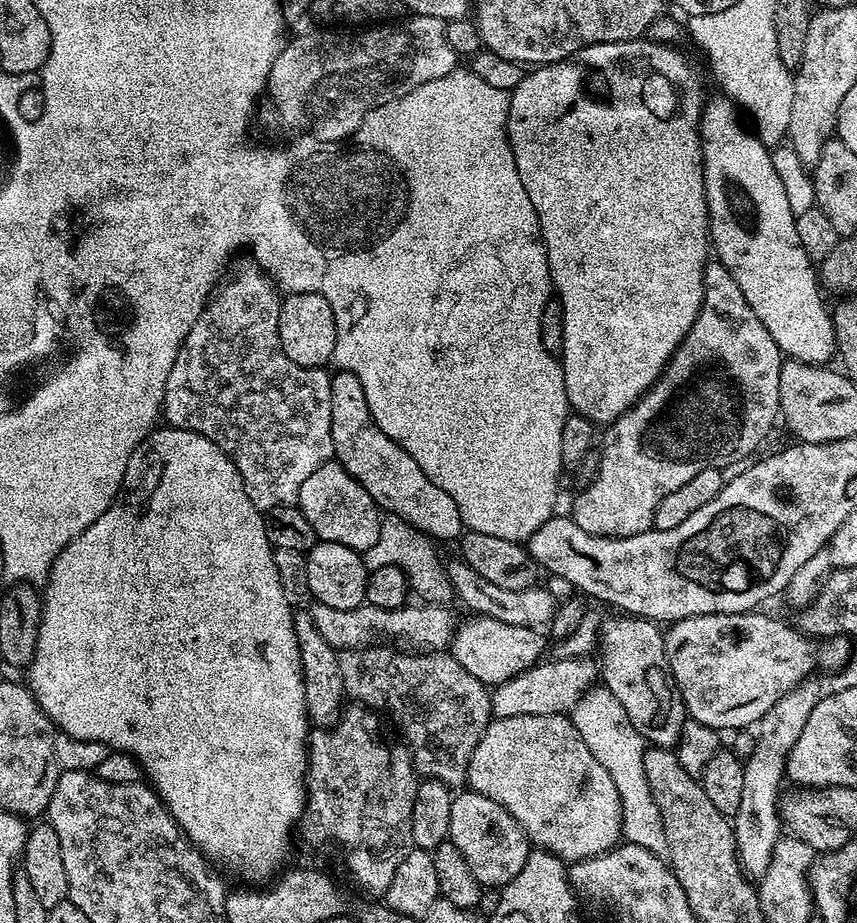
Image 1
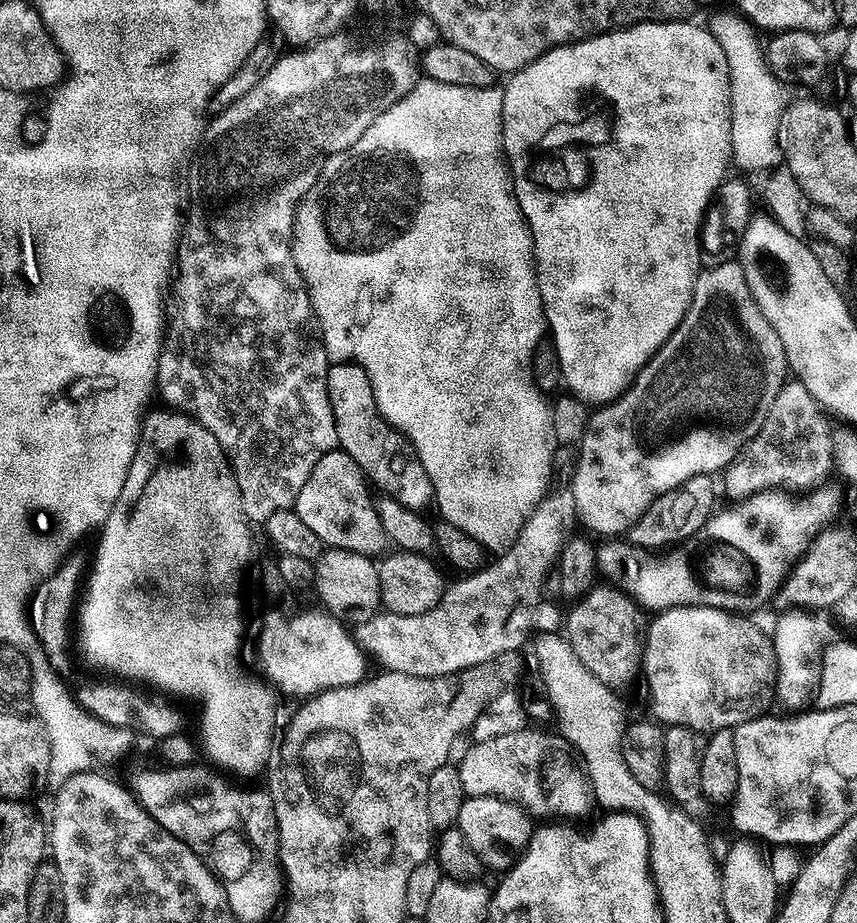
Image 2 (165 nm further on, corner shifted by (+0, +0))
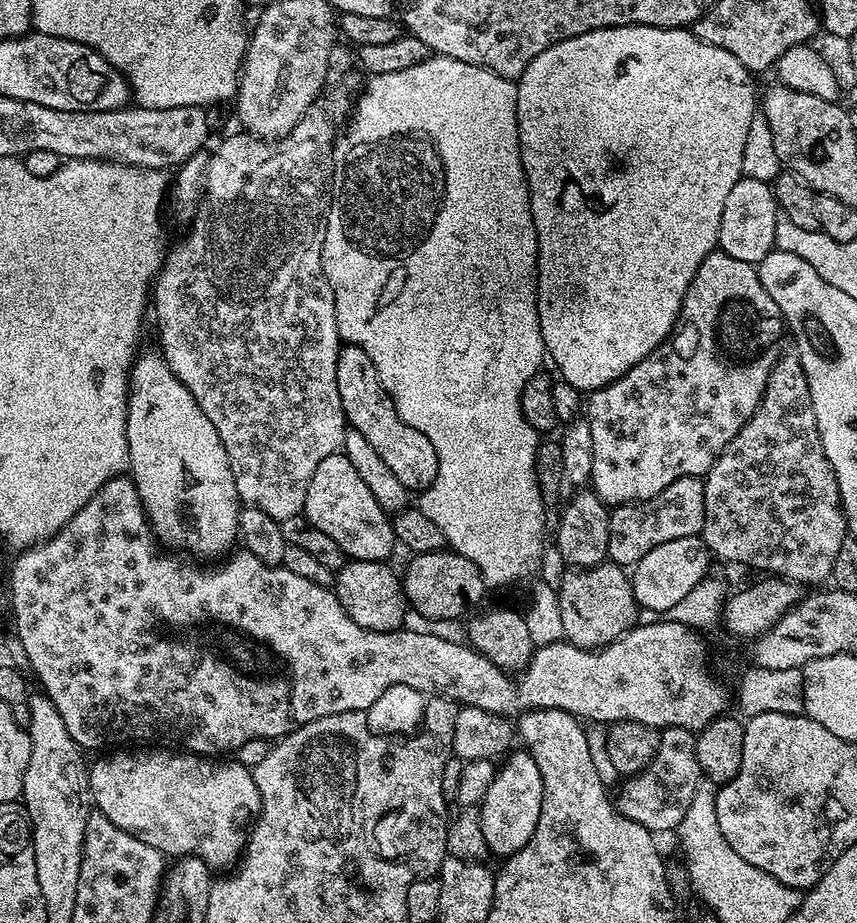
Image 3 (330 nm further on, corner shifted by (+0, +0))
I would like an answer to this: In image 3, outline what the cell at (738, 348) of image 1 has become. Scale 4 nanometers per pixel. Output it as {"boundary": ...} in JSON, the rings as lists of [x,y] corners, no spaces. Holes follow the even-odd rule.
{"boundary":[[[722,251],[711,252],[711,254],[704,259],[702,266],[698,266],[698,274],[694,274],[694,278],[690,282],[690,286],[686,290],[684,295],[684,301],[680,307],[680,316],[676,320],[676,325],[672,327],[672,333],[663,340],[660,345],[653,350],[646,358],[642,358],[642,362],[638,362],[638,366],[634,366],[626,374],[622,374],[622,378],[618,378],[614,382],[610,382],[605,388],[598,388],[595,392],[591,393],[586,400],[586,419],[590,426],[590,438],[594,438],[594,466],[592,467],[592,479],[590,481],[591,491],[595,492],[596,497],[600,499],[603,504],[609,506],[619,506],[621,504],[638,504],[642,500],[649,500],[654,498],[662,490],[666,490],[666,486],[670,486],[670,482],[674,482],[678,478],[683,476],[699,476],[701,478],[707,476],[708,471],[714,466],[714,462],[722,454],[722,450],[726,450],[726,446],[730,446],[730,442],[734,438],[734,434],[738,434],[738,430],[742,430],[742,426],[746,426],[746,422],[754,414],[756,407],[760,405],[760,399],[762,394],[766,390],[766,382],[770,378],[772,373],[772,367],[776,365],[777,360],[782,355],[782,349],[780,349],[780,339],[783,338],[785,332],[786,336],[786,325],[784,322],[784,315],[778,310],[778,306],[774,302],[774,298],[770,298],[770,294],[766,294],[766,286],[762,286],[760,281],[760,273],[757,265],[747,264],[746,262],[738,262],[738,258],[730,258],[730,254],[726,254]]]}

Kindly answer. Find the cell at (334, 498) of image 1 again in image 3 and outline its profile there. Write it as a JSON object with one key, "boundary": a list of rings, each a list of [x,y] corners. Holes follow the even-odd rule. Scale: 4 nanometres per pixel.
{"boundary":[[[343,454],[322,458],[318,470],[314,470],[308,483],[302,514],[314,526],[318,526],[322,534],[334,538],[345,557],[353,560],[387,561],[392,547],[397,547],[398,544],[396,535],[392,532],[389,513],[378,506],[374,494],[370,494],[370,486],[362,482],[362,478],[354,471],[350,458]]]}

